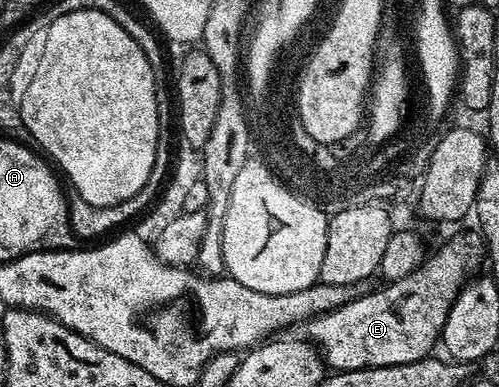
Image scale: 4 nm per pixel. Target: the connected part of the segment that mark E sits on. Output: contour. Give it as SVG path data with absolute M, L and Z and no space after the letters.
M455 239L445 244L436 255L428 254L413 273L388 282L384 291L368 290L367 294L341 305L337 310L318 316L310 324L310 338L321 348L326 366L335 371L365 371L369 367L392 367L428 358L434 352L431 350L435 343L437 347L440 342L449 309L468 282L467 274L478 265L479 259L481 263L481 247L476 243Z

